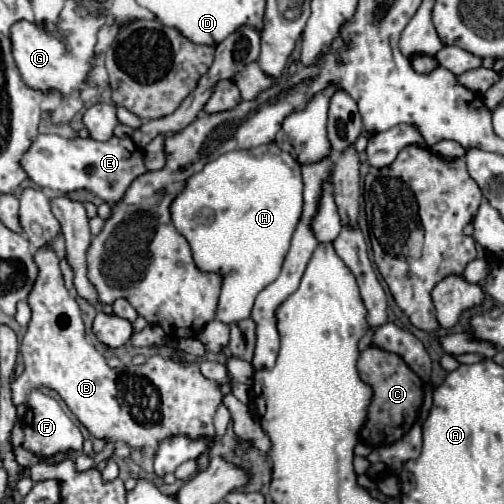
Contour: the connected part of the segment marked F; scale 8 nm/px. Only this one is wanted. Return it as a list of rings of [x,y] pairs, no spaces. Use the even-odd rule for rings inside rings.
[[[32,391],[30,399],[28,399],[28,411],[24,417],[24,447],[34,451],[36,455],[44,455],[44,457],[52,457],[58,455],[66,449],[82,449],[82,433],[78,429],[78,425],[62,411],[62,407],[58,405],[56,399],[52,399],[50,395],[42,393],[42,391]]]

